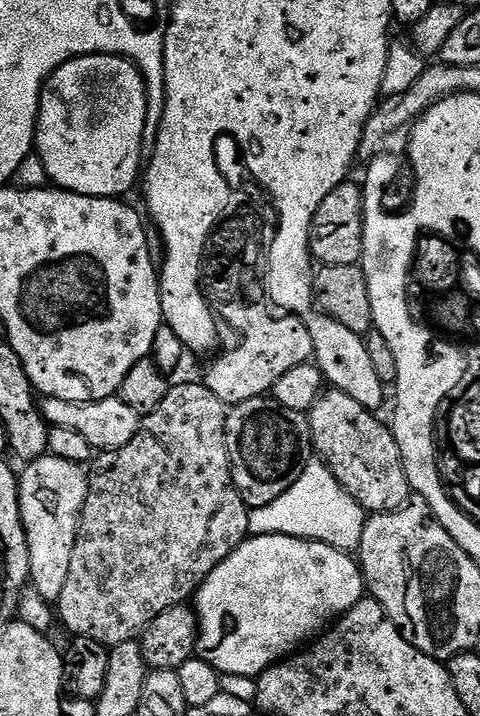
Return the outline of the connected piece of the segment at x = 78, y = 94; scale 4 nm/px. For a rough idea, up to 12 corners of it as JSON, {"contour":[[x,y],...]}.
{"contour":[[123,56],[44,83],[35,155],[57,188],[127,197],[149,112]]}

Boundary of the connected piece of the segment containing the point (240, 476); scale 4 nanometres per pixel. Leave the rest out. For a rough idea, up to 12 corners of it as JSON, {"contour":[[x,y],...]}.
{"contour":[[268,396],[226,422],[248,509],[282,498],[313,459],[308,417]]}

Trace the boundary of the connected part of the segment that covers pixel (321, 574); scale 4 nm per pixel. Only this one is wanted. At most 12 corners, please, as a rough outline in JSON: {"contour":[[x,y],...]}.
{"contour":[[252,536],[196,591],[196,656],[259,677],[365,599],[349,553]]}

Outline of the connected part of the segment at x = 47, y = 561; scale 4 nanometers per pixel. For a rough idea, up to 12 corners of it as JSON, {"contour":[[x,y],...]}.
{"contour":[[47,455],[19,473],[30,588],[59,601],[88,493]]}

